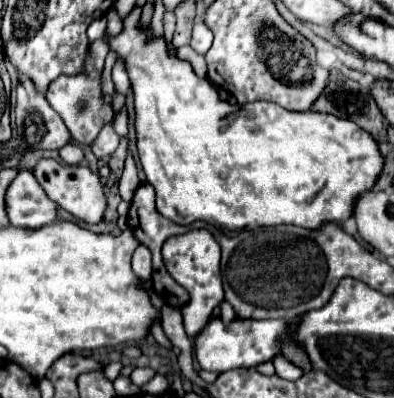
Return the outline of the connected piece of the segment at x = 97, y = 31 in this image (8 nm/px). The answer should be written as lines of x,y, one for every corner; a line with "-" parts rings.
101,17
97,21
93,21
93,25
89,25
87,29
87,35
89,35
89,41
97,41
97,39
103,39
107,33
107,19

